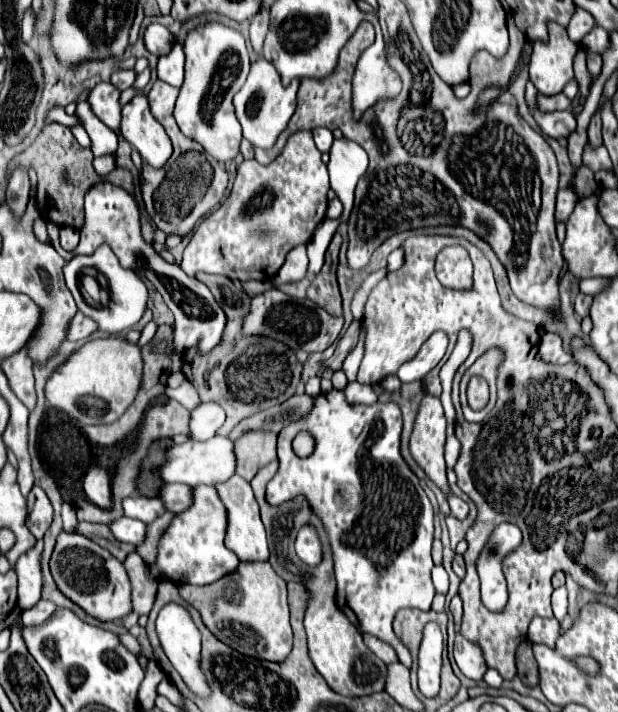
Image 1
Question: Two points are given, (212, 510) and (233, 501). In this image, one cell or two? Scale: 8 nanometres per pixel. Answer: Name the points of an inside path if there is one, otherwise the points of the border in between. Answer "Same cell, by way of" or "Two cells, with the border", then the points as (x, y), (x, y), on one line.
Two cells, with the border (214, 486), (225, 508), (224, 544), (238, 556), (240, 561)

